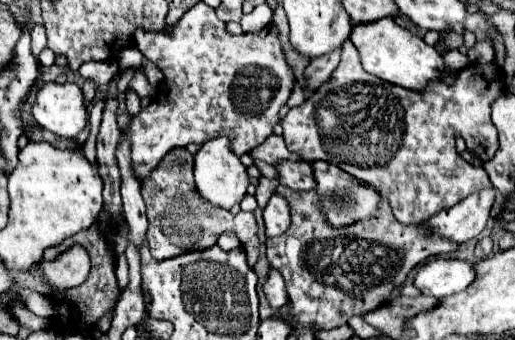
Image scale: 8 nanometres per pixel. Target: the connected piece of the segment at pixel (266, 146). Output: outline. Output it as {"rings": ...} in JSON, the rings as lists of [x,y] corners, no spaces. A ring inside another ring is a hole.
{"rings":[[[271,134],[269,138],[265,138],[265,142],[261,142],[257,148],[253,148],[249,152],[249,156],[253,160],[265,160],[269,164],[275,164],[279,160],[301,160],[301,158],[297,158],[297,154],[289,152],[285,146],[285,140],[275,134]]]}

